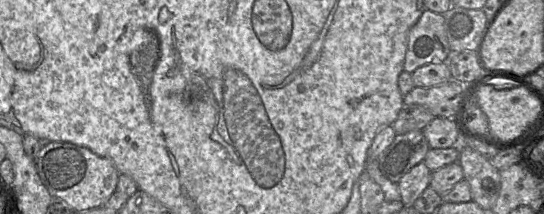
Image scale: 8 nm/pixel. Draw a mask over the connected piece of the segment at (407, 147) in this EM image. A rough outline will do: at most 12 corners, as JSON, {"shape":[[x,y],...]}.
{"shape":[[422,130],[396,135],[378,158],[379,169],[398,183],[424,161]]}

